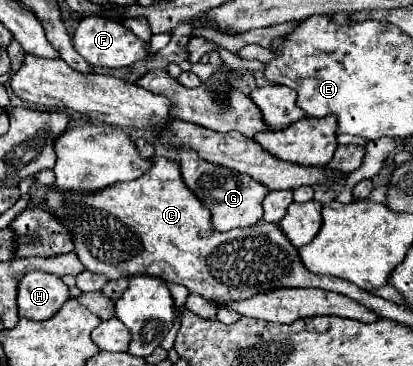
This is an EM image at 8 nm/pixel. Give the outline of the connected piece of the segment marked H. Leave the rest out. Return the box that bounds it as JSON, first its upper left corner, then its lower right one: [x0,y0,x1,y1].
[17,272,69,322]

